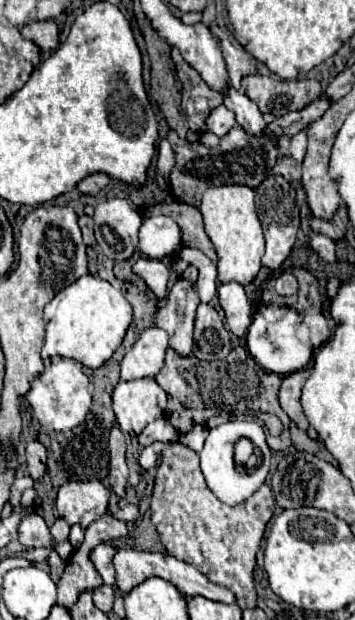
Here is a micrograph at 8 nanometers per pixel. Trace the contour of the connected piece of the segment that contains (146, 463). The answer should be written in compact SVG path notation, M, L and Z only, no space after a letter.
M152 443L152 445L148 445L148 447L144 447L144 451L140 453L140 467L142 469L154 469L156 467L156 463L158 463L158 459L160 459L160 455L162 455L162 451L164 451L164 443Z

